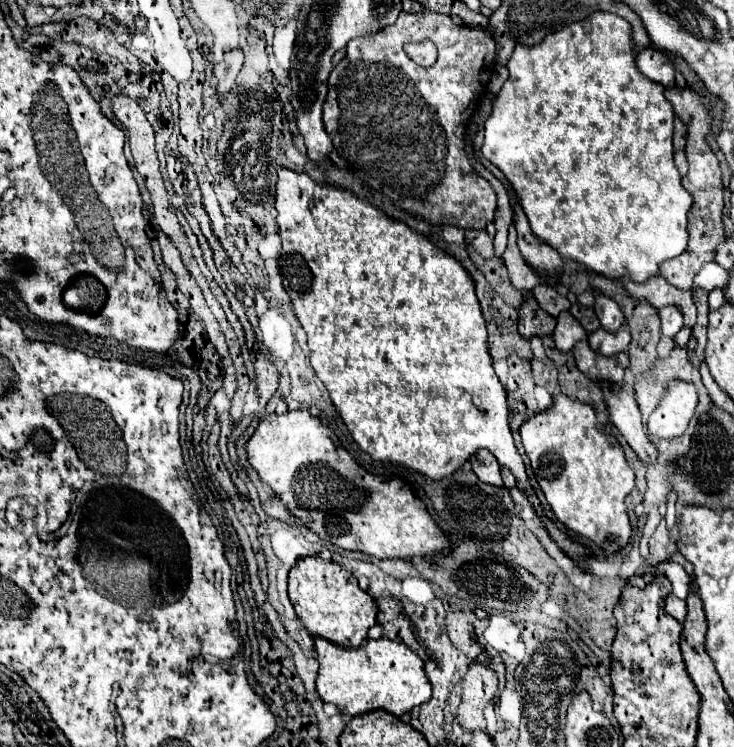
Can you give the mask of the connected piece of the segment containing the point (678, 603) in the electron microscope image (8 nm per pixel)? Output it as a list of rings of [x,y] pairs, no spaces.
[[[668,594],[666,596],[666,602],[664,602],[664,608],[678,622],[684,622],[684,618],[686,618],[686,602],[684,600],[678,600],[674,594]]]

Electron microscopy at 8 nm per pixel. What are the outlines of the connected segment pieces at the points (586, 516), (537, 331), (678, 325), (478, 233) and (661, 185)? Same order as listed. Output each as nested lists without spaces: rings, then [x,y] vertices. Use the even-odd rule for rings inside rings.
[[[558,394],[548,410],[534,414],[520,426],[520,436],[526,456],[530,458],[534,476],[556,518],[572,532],[592,540],[594,544],[602,544],[606,554],[614,554],[620,544],[628,544],[632,526],[626,514],[624,498],[634,488],[634,472],[624,458],[620,442],[598,424],[594,408],[580,400],[572,400],[566,394]]]
[[[526,292],[524,302],[520,306],[520,324],[518,324],[518,330],[522,332],[522,336],[528,336],[528,338],[552,336],[554,326],[556,326],[556,318],[538,306],[532,292]]]
[[[676,306],[662,308],[660,310],[660,318],[662,318],[662,334],[668,336],[668,338],[674,338],[682,330],[682,326],[684,326],[682,312]]]
[[[466,230],[466,242],[470,242],[484,258],[494,256],[494,236],[486,230]]]
[[[596,12],[582,22],[574,22],[558,32],[552,32],[538,46],[522,48],[516,46],[514,56],[508,60],[506,68],[510,70],[508,80],[496,96],[492,116],[486,120],[486,138],[482,152],[484,156],[500,168],[500,172],[508,178],[514,190],[520,196],[522,208],[528,216],[532,232],[556,248],[562,256],[578,260],[586,264],[590,270],[604,274],[608,278],[630,278],[634,282],[644,282],[658,274],[658,264],[670,258],[676,258],[684,252],[688,242],[688,212],[692,206],[692,196],[682,188],[680,174],[674,166],[674,150],[672,150],[672,126],[674,126],[674,110],[672,104],[664,96],[664,86],[648,80],[636,66],[636,46],[632,42],[630,24],[606,12]]]

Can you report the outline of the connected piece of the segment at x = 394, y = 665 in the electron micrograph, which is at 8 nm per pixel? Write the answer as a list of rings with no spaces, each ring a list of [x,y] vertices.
[[[316,638],[316,652],[320,660],[316,690],[324,702],[338,706],[342,714],[358,716],[382,708],[394,716],[402,716],[432,696],[424,662],[402,642],[378,638],[366,640],[358,648],[342,648],[330,640]]]

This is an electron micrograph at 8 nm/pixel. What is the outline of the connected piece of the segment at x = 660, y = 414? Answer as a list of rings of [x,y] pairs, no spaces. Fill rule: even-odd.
[[[678,378],[668,382],[656,410],[648,418],[648,432],[656,438],[678,438],[686,432],[698,406],[698,392]]]

